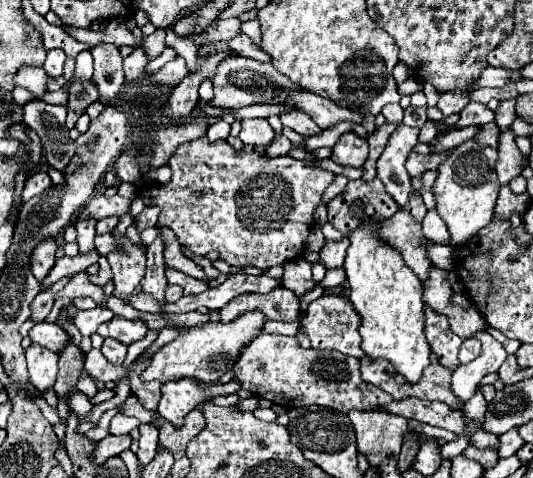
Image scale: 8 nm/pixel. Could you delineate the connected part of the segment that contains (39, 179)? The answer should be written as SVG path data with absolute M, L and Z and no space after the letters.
M35 171L33 175L29 175L29 179L25 181L25 189L23 189L23 199L27 201L29 197L35 197L39 193L43 193L45 189L51 187L51 179L45 171Z

